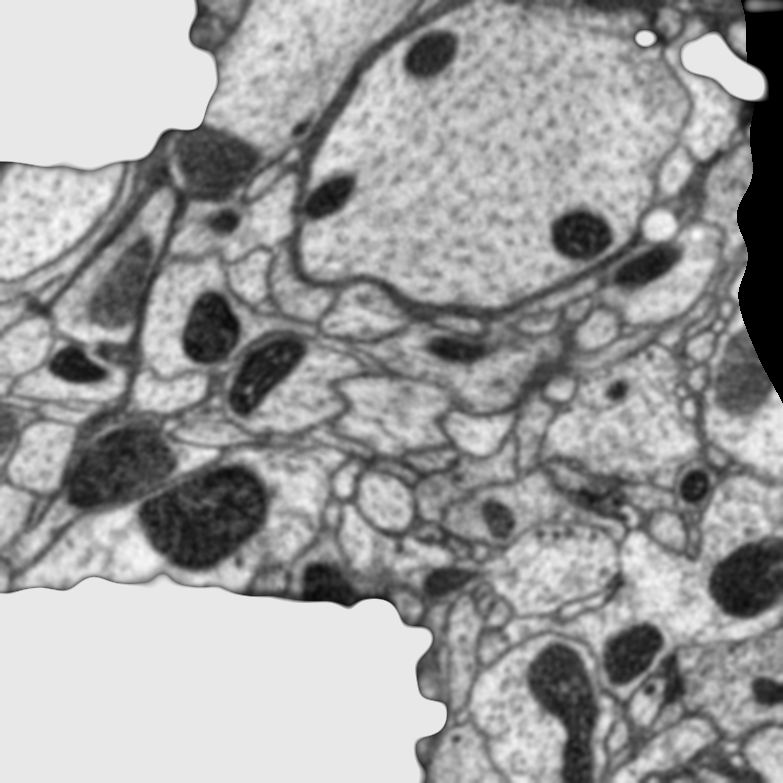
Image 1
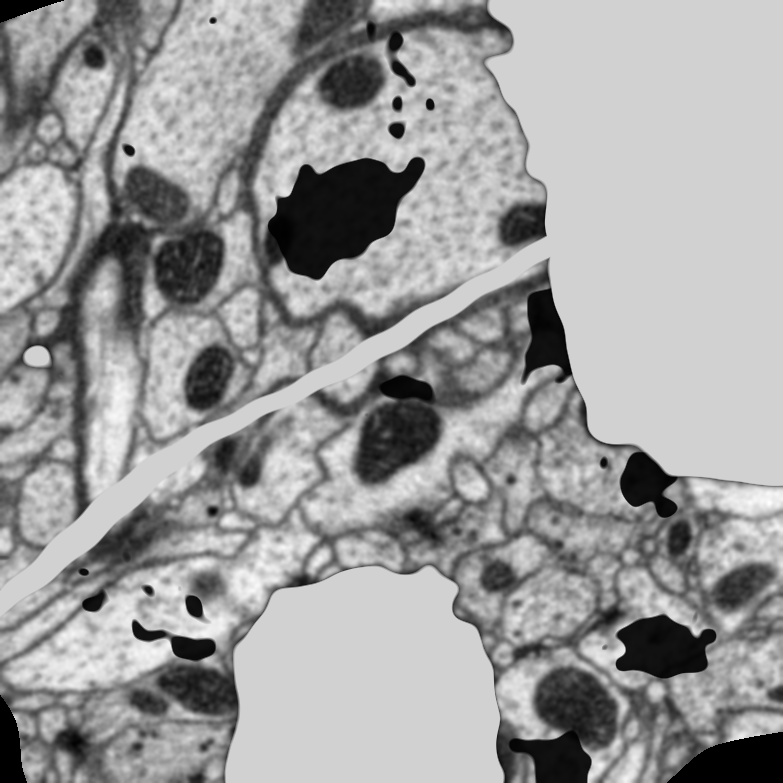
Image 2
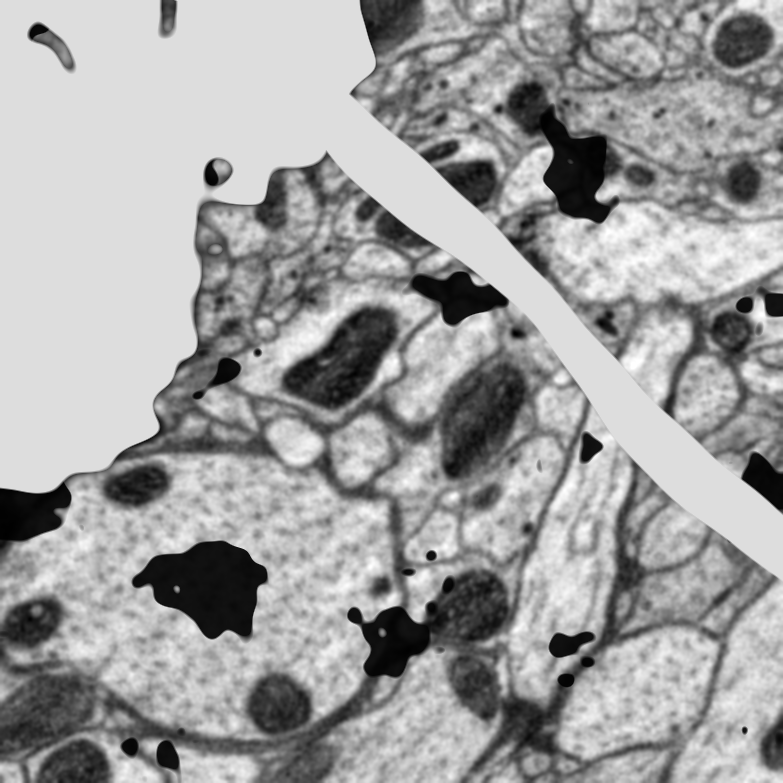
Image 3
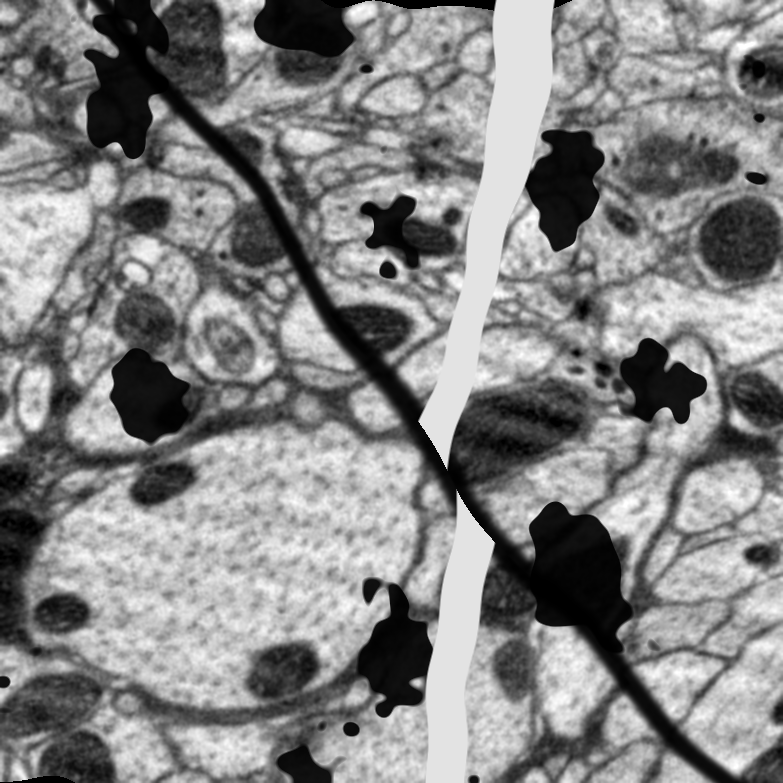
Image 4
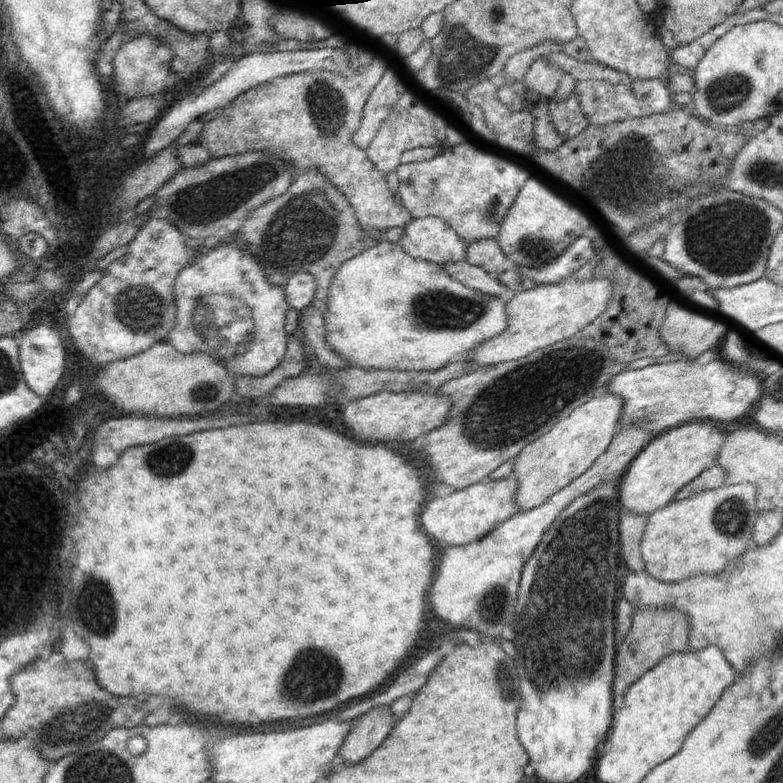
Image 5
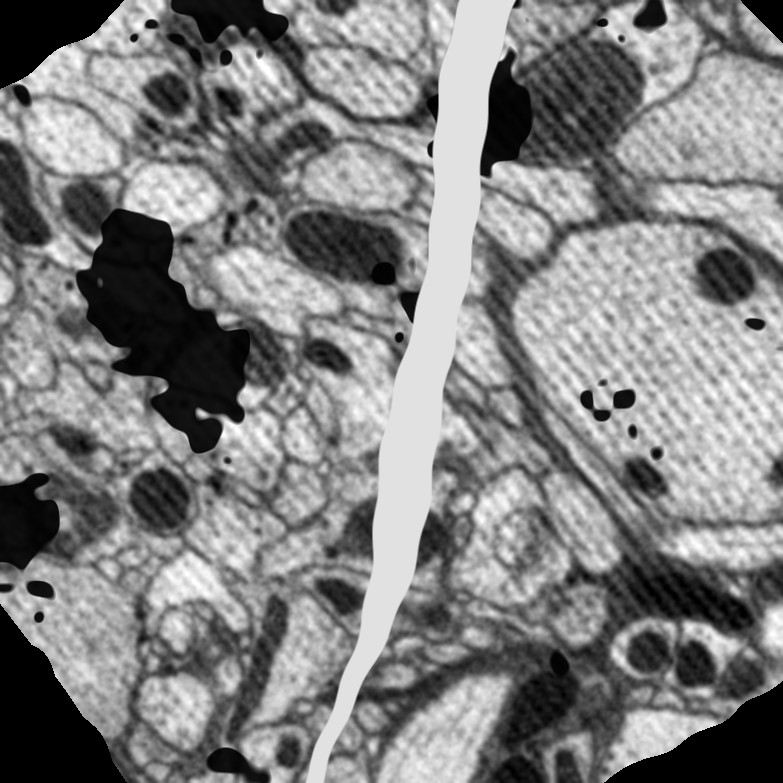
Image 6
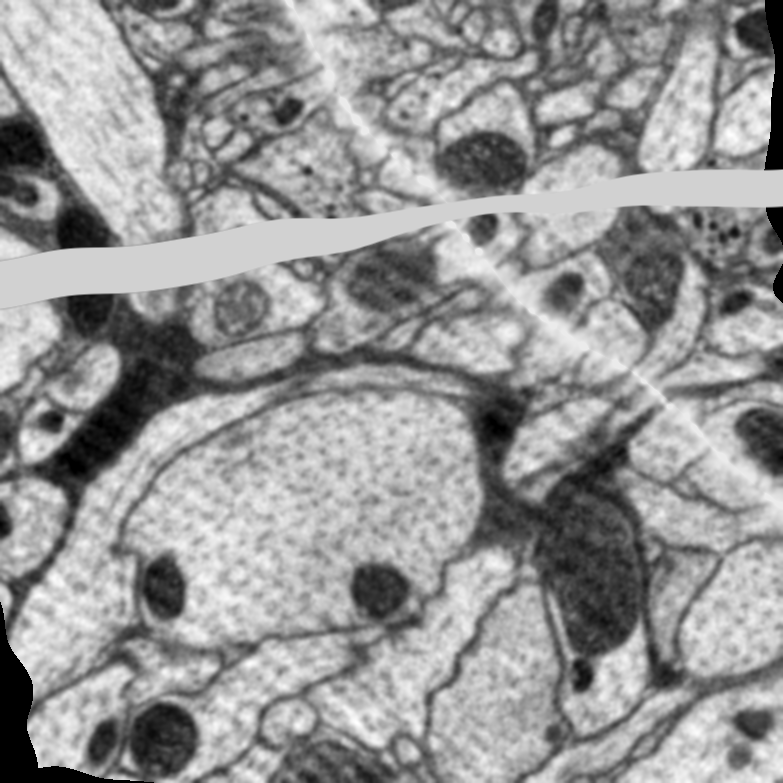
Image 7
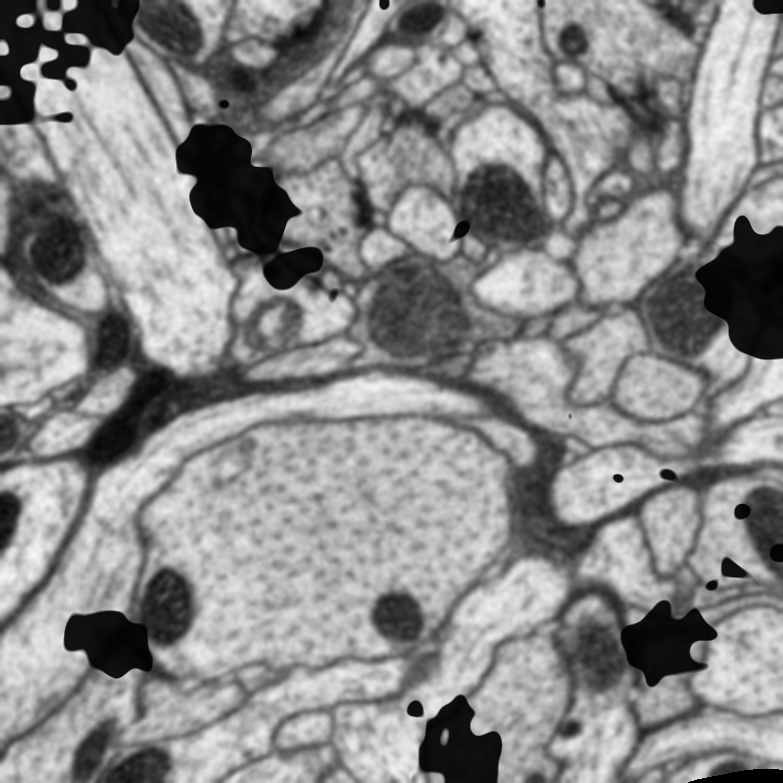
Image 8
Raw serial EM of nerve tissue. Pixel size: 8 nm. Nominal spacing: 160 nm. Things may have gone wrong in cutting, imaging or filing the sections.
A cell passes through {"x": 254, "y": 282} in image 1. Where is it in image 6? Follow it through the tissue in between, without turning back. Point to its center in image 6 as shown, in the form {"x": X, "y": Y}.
{"x": 526, "y": 232}

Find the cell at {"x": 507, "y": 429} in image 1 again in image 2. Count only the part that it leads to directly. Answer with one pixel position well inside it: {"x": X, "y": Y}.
{"x": 470, "y": 483}

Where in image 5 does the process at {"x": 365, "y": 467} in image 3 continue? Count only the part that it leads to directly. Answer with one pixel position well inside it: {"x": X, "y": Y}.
{"x": 388, "y": 417}

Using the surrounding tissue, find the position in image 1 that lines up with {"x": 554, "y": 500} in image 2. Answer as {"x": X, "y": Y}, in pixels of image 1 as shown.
{"x": 562, "y": 464}

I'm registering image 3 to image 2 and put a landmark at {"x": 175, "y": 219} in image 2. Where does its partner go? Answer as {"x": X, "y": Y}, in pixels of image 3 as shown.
{"x": 453, "y": 656}

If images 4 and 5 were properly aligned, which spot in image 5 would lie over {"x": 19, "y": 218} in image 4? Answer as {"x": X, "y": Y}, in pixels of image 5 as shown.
{"x": 24, "y": 204}

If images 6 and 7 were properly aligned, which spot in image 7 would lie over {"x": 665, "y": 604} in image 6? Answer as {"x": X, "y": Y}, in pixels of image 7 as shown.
{"x": 99, "y": 418}

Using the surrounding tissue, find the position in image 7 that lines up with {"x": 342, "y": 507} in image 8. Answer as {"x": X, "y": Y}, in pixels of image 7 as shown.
{"x": 343, "y": 474}

